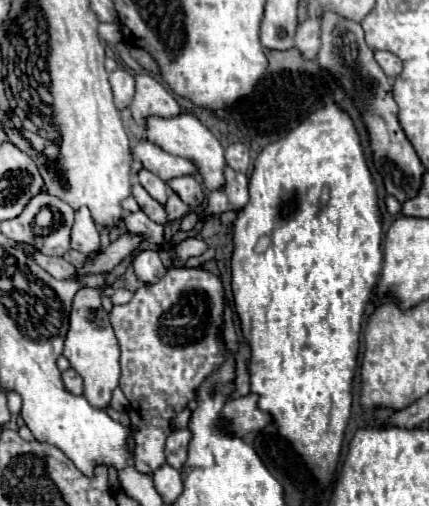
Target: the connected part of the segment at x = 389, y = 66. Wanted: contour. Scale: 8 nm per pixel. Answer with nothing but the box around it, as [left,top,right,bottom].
[376,52,402,76]

